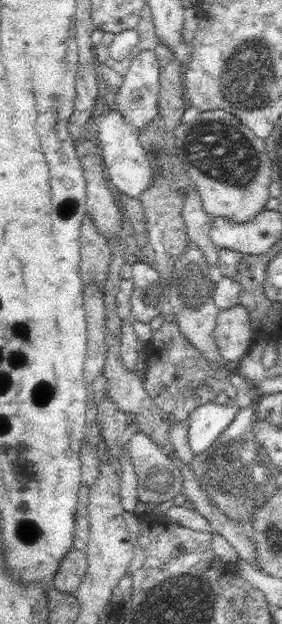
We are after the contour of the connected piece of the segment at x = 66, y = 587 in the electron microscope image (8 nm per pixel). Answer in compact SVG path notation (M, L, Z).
M72 546L72 550L64 556L64 560L60 562L58 570L54 572L52 586L56 590L76 594L82 578L86 576L86 570L88 570L88 558L86 558L86 554L80 552L80 550L76 550Z

